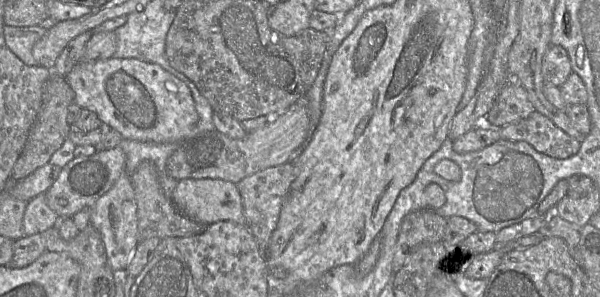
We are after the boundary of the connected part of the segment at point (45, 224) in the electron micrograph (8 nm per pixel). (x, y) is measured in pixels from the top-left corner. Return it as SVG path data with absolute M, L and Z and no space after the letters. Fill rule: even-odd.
M45 194L27 202L24 212L24 236L39 234L51 227L59 228L60 217L48 206Z

